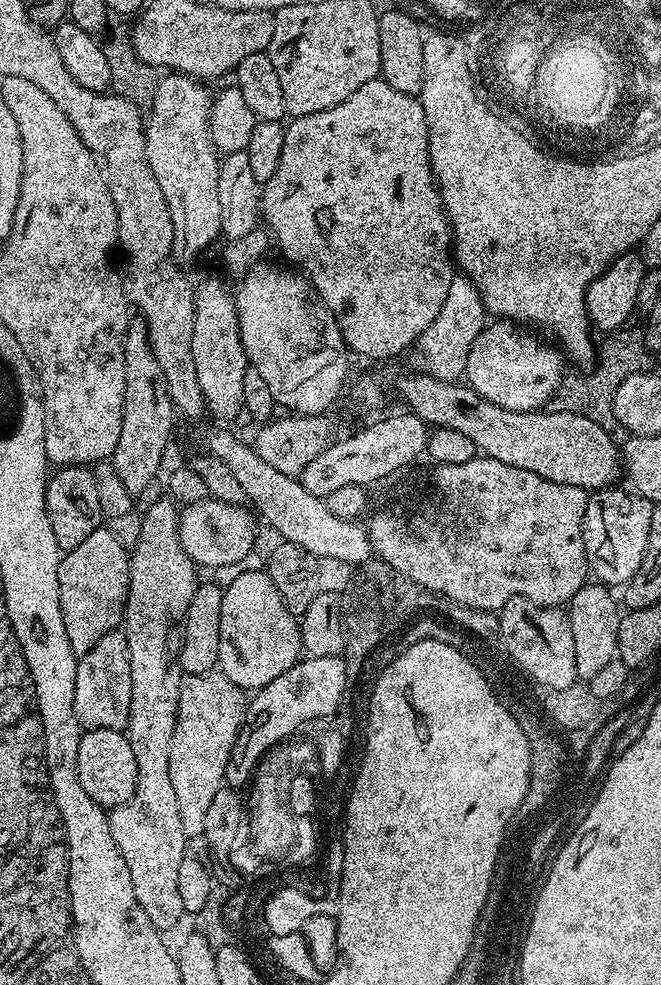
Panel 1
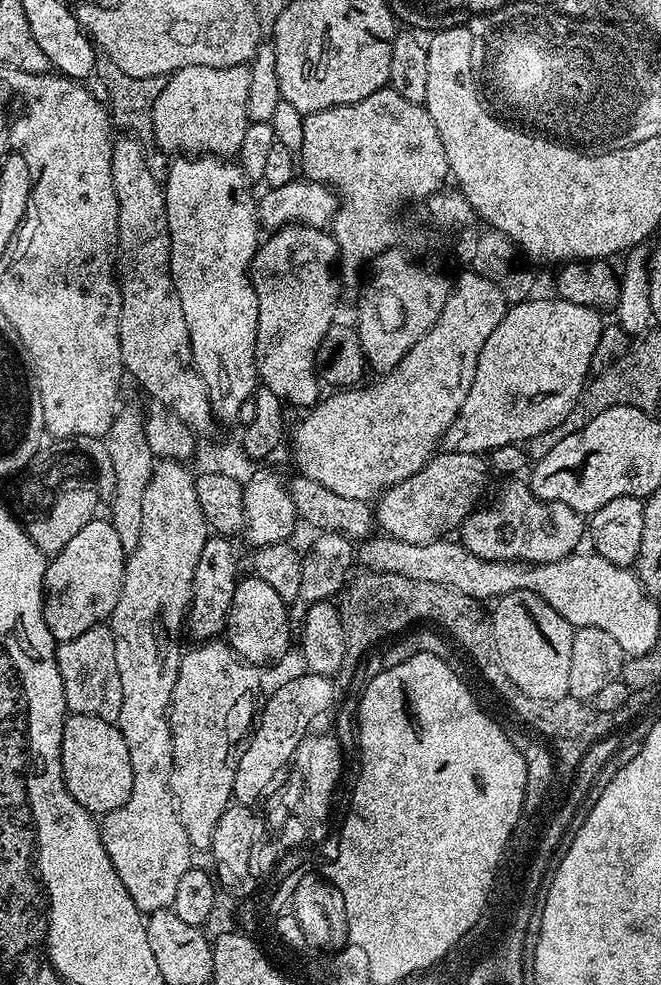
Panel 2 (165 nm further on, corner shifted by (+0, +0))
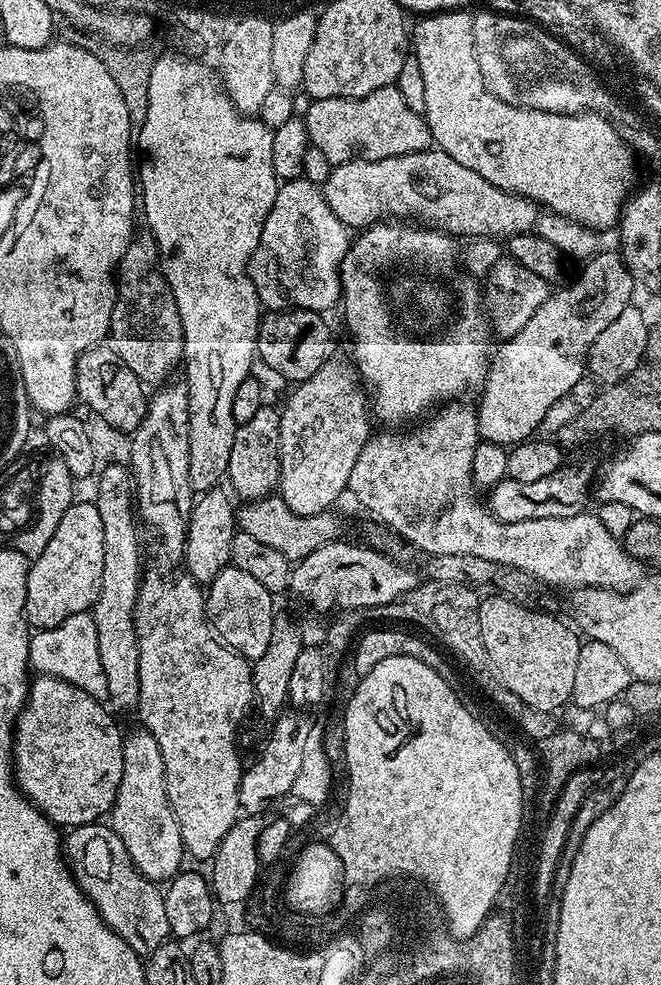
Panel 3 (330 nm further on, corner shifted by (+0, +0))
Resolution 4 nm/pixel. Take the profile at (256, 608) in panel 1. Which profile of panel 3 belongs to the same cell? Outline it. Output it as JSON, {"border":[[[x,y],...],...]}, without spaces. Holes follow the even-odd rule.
{"border":[[[229,566],[221,570],[218,578],[207,585],[204,610],[208,613],[208,623],[213,632],[245,660],[255,662],[262,658],[266,645],[270,643],[274,615],[272,600],[273,593],[268,592],[266,586],[261,586],[252,575]]]}

